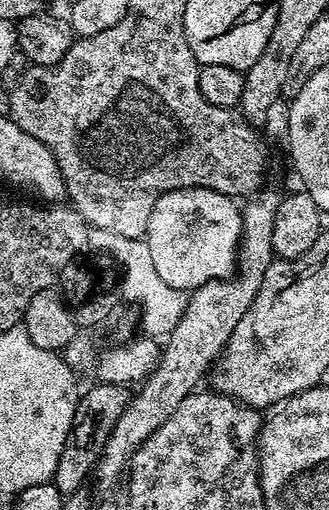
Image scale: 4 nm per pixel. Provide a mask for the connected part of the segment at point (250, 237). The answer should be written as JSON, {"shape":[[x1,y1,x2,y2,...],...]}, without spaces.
{"shape":[[264,188,255,196,249,197,242,206,240,219,240,249,236,260,236,268,230,280,207,282,191,291,184,303,184,315,178,324,166,335,160,359,151,374,139,383,137,394,128,399,128,406,118,416,118,424,110,432,104,450,96,461,94,482,101,491,117,485,120,473,129,469,134,452,166,420,176,411,178,404,186,400,199,386,200,377,211,371,215,361,224,352,224,346,230,340,234,328,238,328,238,320,246,316,254,296,262,288,262,276,266,276,266,268,274,261,272,237,274,236,274,216,278,212,278,204,282,197,281,191]]}

